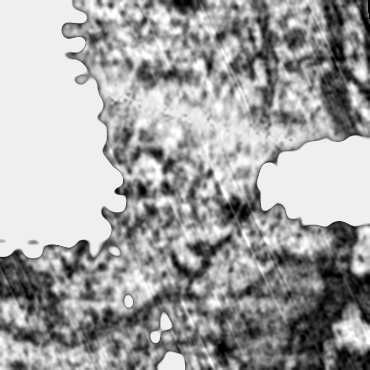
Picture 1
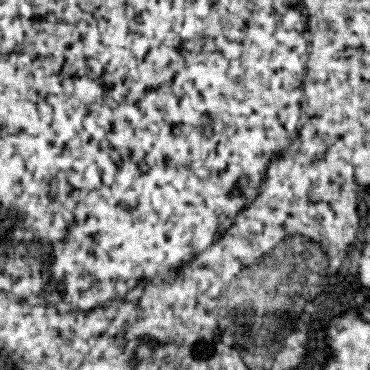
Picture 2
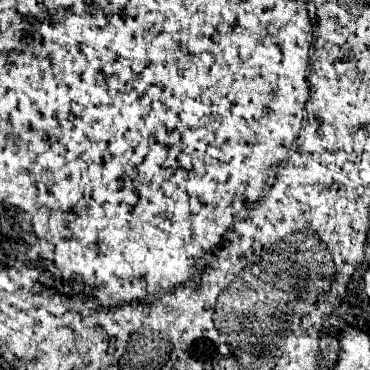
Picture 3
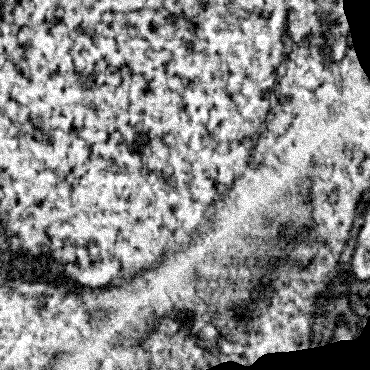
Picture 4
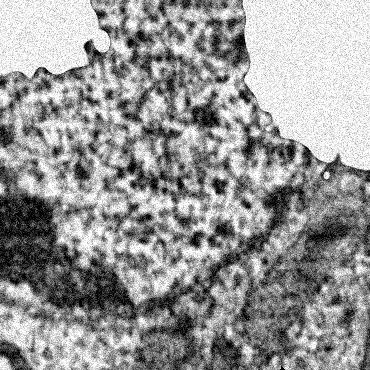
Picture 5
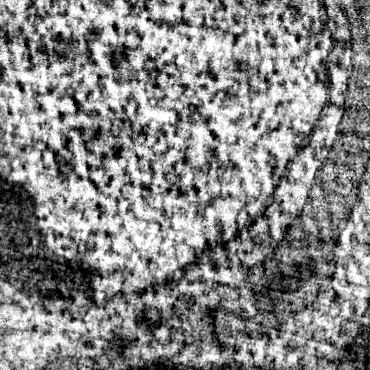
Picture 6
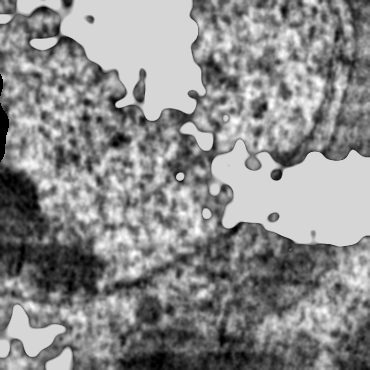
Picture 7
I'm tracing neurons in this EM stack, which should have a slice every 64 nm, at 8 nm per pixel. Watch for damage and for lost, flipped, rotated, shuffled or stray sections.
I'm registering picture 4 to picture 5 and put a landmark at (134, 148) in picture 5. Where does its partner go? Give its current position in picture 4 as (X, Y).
(85, 128)

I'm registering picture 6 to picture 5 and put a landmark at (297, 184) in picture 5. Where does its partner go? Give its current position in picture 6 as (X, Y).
(275, 190)

